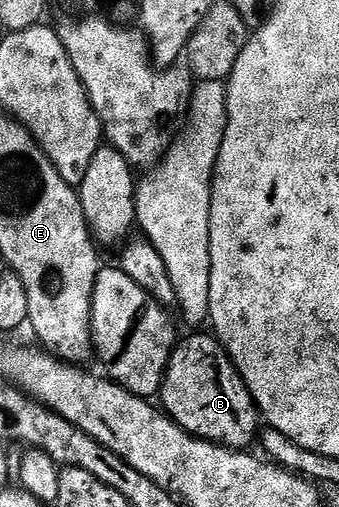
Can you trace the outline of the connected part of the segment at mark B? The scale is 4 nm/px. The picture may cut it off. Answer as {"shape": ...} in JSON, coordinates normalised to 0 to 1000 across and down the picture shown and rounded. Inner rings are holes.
{"shape":[[[575,653],[566,665],[552,665],[525,675],[519,679],[516,688],[504,694],[504,706],[493,716],[493,728],[484,732],[481,740],[481,759],[472,761],[469,773],[463,777],[466,789],[481,789],[475,793],[475,805],[484,815],[493,817],[496,822],[504,824],[507,830],[519,830],[528,840],[552,854],[563,854],[572,862],[587,862],[596,870],[622,870],[631,878],[658,878],[670,886],[699,886],[708,890],[726,888],[732,884],[729,878],[740,868],[755,868],[758,856],[770,846],[770,817],[764,813],[761,803],[752,799],[752,789],[746,787],[746,779],[735,771],[735,763],[717,753],[717,744],[699,732],[699,724],[681,714],[681,704],[673,700],[670,690],[661,688],[658,679],[646,673],[643,665],[625,661],[619,655],[611,657],[587,657],[599,653]]]}

